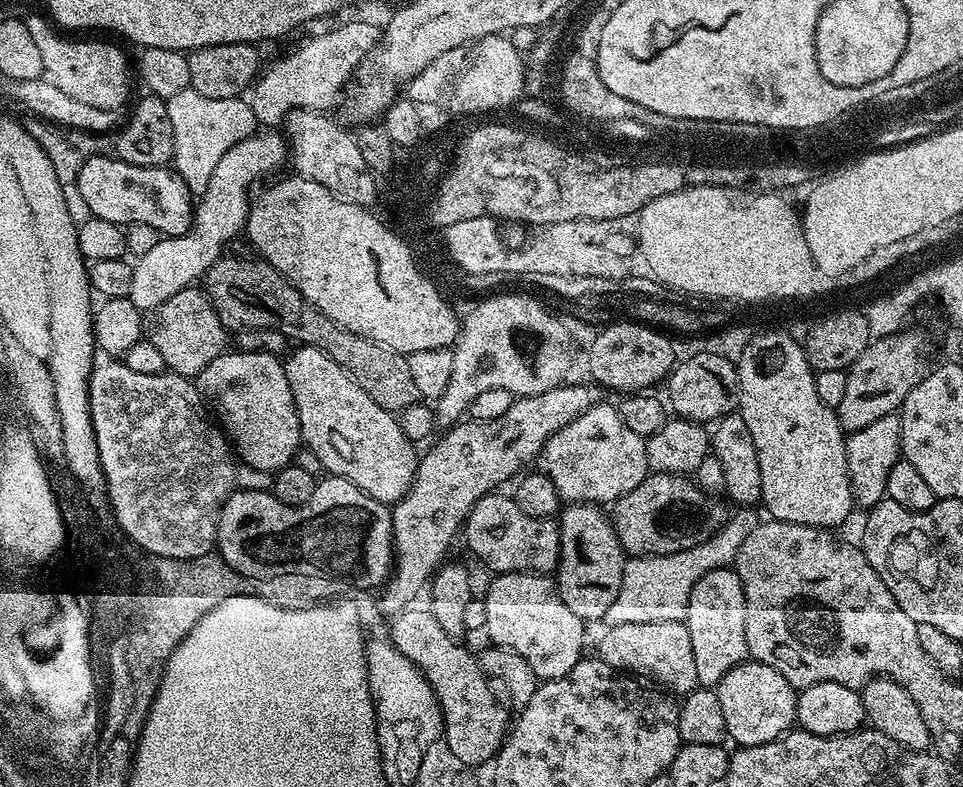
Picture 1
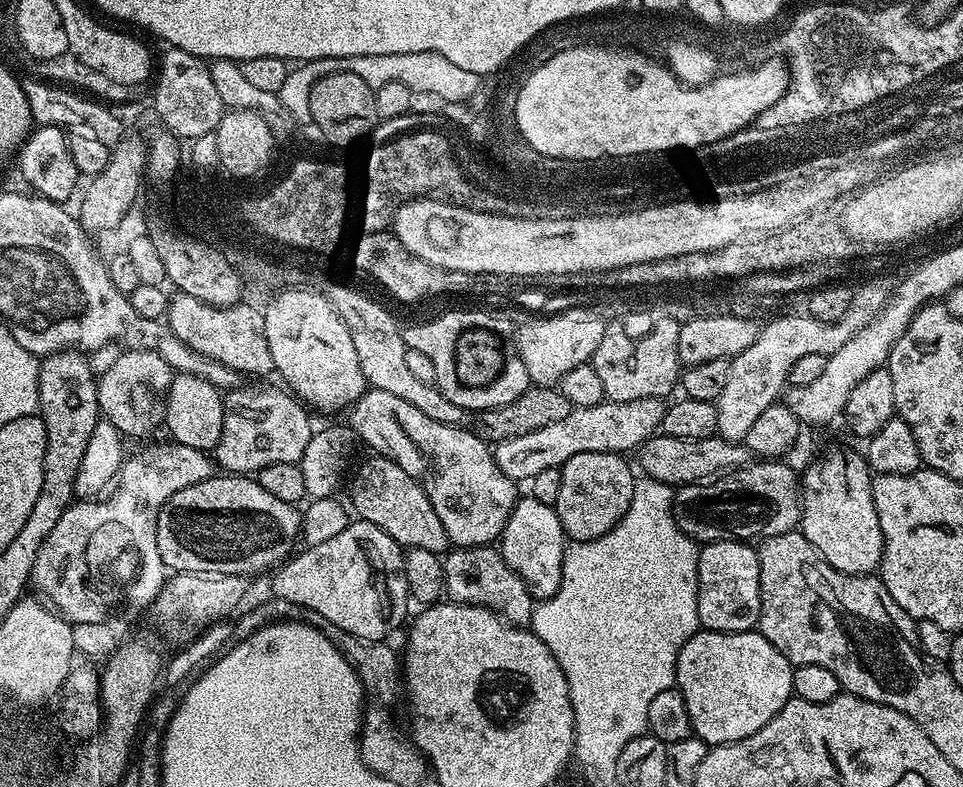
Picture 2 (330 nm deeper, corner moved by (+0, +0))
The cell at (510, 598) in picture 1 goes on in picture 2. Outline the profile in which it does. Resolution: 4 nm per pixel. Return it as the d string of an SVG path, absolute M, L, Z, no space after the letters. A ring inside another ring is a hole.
M531 494L521 495L498 541L506 566L526 582L528 592L537 601L551 600L562 582L562 562L566 535L553 505L540 502Z

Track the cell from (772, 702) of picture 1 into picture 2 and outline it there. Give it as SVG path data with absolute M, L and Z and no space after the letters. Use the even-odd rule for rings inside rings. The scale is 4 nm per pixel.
M701 630L682 646L676 663L676 683L682 698L686 698L686 710L690 714L692 731L699 740L709 746L738 742L758 734L788 700L793 699L792 669L794 665L772 645L759 630L751 632L709 632Z

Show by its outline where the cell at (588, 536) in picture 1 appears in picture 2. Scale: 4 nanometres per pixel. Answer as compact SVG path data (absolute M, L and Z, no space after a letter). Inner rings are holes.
M587 451L561 465L561 484L554 502L565 535L574 542L592 541L606 534L625 516L633 497L636 474L621 453Z

